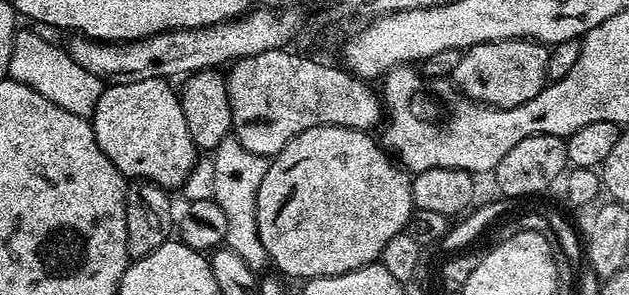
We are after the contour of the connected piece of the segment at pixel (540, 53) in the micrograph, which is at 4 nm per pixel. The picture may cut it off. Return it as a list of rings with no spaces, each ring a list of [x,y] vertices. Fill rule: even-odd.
[[[497,40],[494,44],[476,44],[464,49],[459,64],[451,73],[451,79],[457,89],[468,100],[476,100],[482,106],[491,108],[514,108],[539,94],[547,87],[547,62],[549,48],[538,44],[536,40]]]

